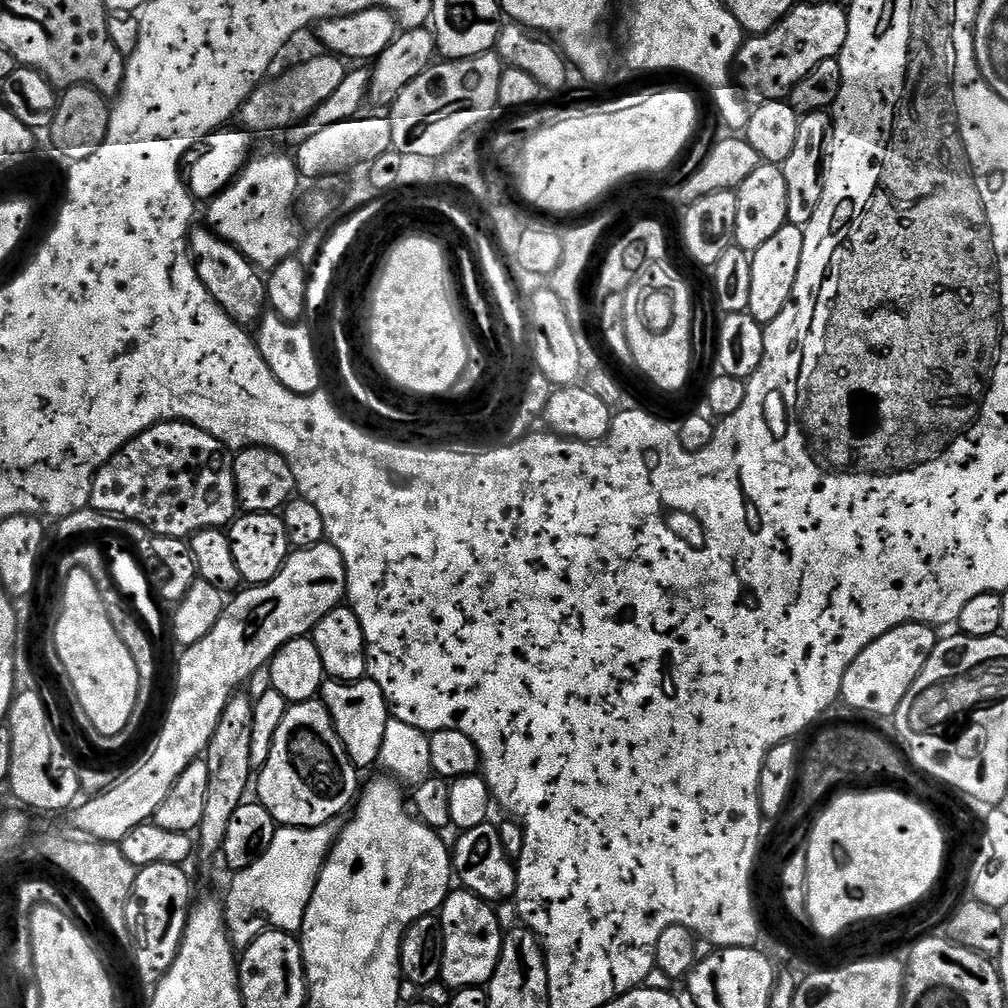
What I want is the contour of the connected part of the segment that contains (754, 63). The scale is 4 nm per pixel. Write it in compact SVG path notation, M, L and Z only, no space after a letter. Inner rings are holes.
M797 3L769 32L745 39L734 65L734 83L749 101L782 100L818 62L839 57L848 33L848 13L836 4Z

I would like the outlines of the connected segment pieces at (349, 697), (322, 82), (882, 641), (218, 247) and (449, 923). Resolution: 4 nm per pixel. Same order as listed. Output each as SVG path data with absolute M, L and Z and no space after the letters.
M371 678L362 680L325 679L320 688L319 699L323 700L326 710L330 710L330 718L334 722L334 730L338 730L338 738L342 738L342 746L346 746L346 754L354 762L357 770L365 770L375 765L380 758L382 738L386 736L386 722L390 719L390 705L382 690Z
M323 55L316 56L313 60L304 60L301 64L286 69L281 76L273 75L257 84L254 91L248 95L248 101L239 110L239 123L252 134L280 131L283 133L295 124L303 124L311 112L322 106L322 102L326 102L326 98L330 98L330 94L334 94L338 86L342 86L346 71L345 61L337 55Z
M903 624L870 642L842 678L840 691L843 703L848 703L856 712L869 712L872 716L895 717L906 690L922 674L922 666L930 658L938 639L937 629L930 624Z
M207 226L191 229L188 247L196 262L198 278L202 278L202 286L210 290L210 298L214 298L218 306L222 306L224 313L234 323L241 326L255 325L265 315L268 303L268 285L256 265L248 261L233 244L228 244L221 236L215 236Z
M467 890L449 892L443 906L440 907L438 915L444 935L440 980L450 990L479 988L487 985L491 980L498 966L498 958L504 941L500 920L492 908L495 907L489 901L478 898L473 892Z

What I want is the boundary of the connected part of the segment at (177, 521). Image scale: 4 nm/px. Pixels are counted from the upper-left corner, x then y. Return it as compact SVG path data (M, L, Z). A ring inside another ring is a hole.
M169 420L155 424L135 436L122 450L103 464L92 483L91 508L111 516L121 516L146 526L153 536L188 540L196 532L207 528L227 529L238 515L236 483L229 449L218 438L198 426L182 420Z

